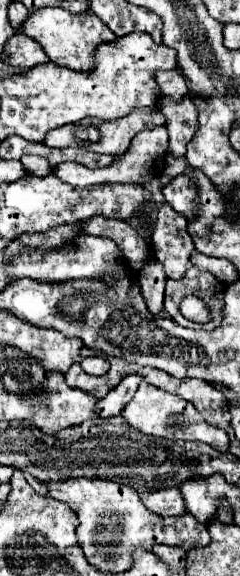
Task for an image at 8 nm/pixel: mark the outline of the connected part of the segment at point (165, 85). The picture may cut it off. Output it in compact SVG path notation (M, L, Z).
M167 70L167 72L157 72L157 84L161 90L161 98L185 98L189 88L179 70Z

